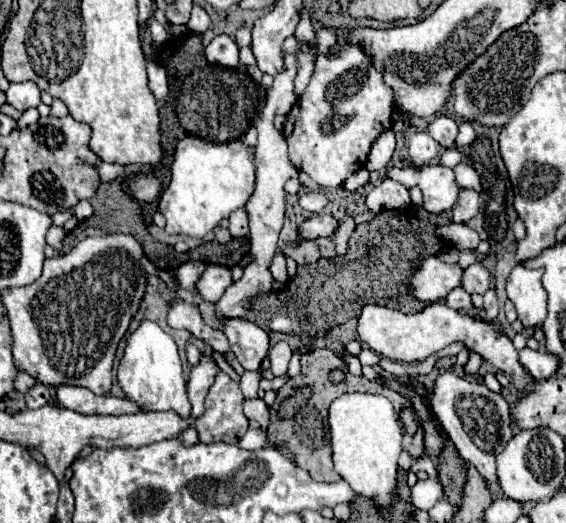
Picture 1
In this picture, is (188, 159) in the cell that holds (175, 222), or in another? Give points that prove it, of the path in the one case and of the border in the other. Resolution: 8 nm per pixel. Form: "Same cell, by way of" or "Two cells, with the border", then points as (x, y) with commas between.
Same cell, by way of (186, 215)

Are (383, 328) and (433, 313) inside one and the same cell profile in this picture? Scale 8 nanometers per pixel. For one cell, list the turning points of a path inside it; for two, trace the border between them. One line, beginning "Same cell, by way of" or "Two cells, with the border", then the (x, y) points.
Same cell, by way of (407, 324)

